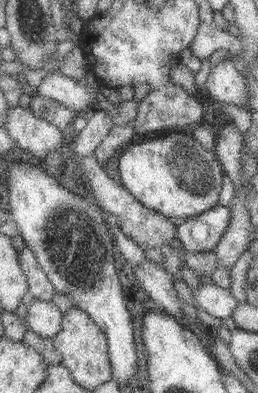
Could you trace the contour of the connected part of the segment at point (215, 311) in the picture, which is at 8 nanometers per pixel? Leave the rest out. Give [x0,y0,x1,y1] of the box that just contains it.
[192,280,240,320]

